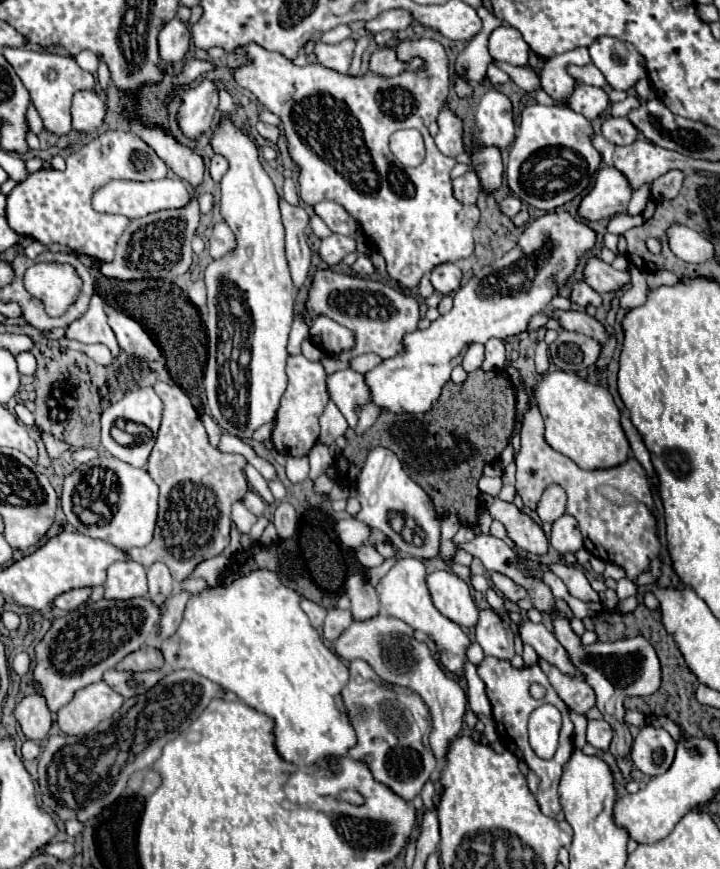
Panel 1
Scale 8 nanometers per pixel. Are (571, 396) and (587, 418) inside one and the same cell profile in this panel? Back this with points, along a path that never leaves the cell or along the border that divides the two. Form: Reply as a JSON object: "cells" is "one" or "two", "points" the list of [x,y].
{"cells":"one","points":[[575,407]]}

